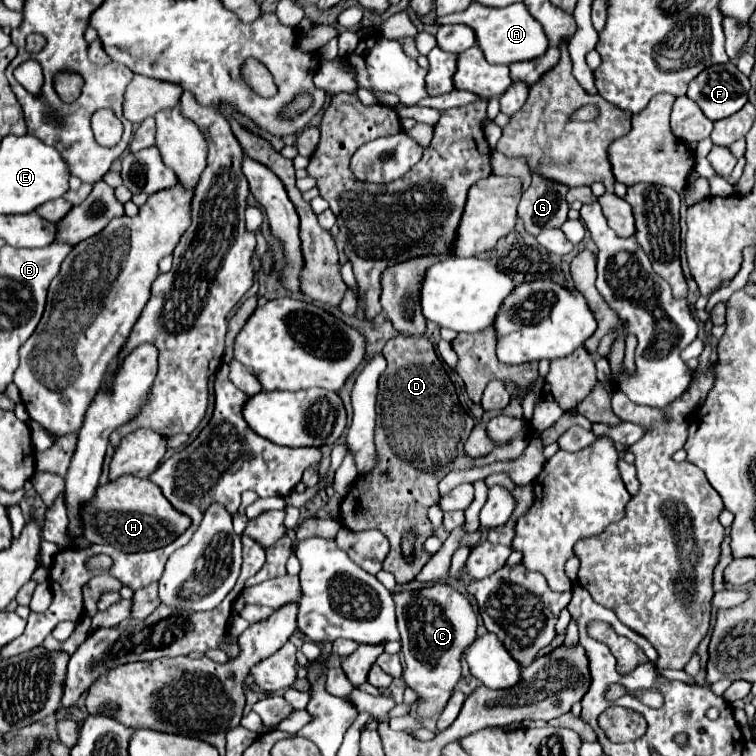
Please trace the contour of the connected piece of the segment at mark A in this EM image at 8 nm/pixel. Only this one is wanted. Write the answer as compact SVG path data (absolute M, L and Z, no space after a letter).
M471 3L465 11L451 13L445 17L439 17L441 25L469 25L475 31L477 45L481 47L485 59L489 63L501 63L509 65L515 61L527 61L531 57L539 57L547 49L547 37L541 29L541 25L531 17L527 7L523 3L515 3L503 9L487 9L479 3Z

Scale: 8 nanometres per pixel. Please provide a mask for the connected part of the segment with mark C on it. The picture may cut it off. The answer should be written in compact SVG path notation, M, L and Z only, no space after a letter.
M435 583L417 591L399 591L393 593L393 601L397 607L397 625L405 655L403 679L421 697L419 715L423 719L433 717L445 707L461 677L461 655L475 639L477 617L469 599L449 583Z

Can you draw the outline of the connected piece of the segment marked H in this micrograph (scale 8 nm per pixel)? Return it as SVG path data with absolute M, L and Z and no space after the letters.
M123 475L115 481L99 485L93 499L85 501L79 511L83 537L91 543L113 545L119 551L151 551L175 541L189 525L189 519L177 513L163 497L161 489L149 479Z

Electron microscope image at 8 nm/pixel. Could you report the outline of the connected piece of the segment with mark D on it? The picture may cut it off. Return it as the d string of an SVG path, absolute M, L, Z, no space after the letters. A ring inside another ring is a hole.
M397 335L383 347L387 369L379 377L375 445L377 465L357 477L339 507L339 523L351 531L379 529L391 543L391 551L383 561L383 569L393 573L397 583L411 581L429 561L421 545L431 535L427 509L439 499L439 481L455 469L471 469L497 461L497 455L471 459L463 445L475 425L473 417L461 407L455 387L447 377L443 363L435 355L429 337ZM415 527L415 557L411 563L403 559L403 533Z

